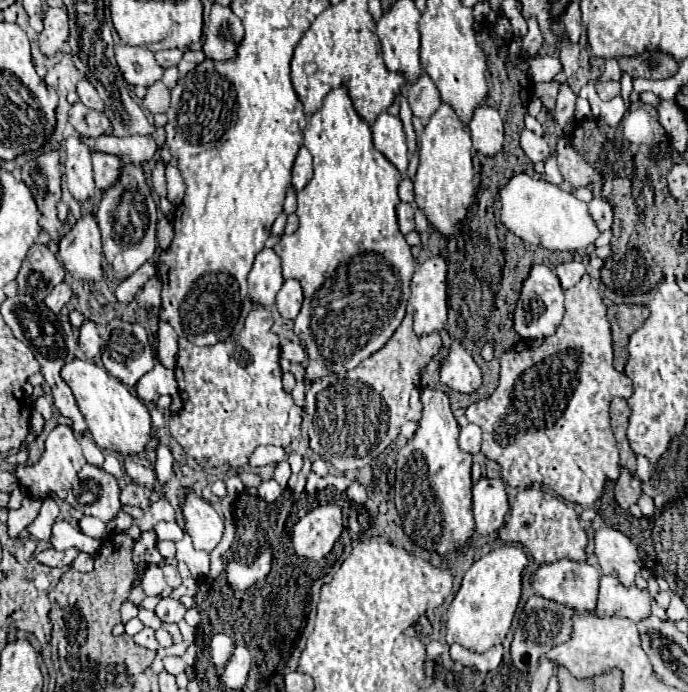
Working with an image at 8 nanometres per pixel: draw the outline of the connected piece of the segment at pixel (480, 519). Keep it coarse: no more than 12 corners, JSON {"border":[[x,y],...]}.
{"border":[[481,478],[473,486],[477,532],[487,536],[509,512],[505,482]]}

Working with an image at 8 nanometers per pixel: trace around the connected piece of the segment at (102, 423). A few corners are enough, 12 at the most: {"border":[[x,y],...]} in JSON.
{"border":[[91,360],[61,368],[99,448],[123,456],[153,434],[147,406]]}

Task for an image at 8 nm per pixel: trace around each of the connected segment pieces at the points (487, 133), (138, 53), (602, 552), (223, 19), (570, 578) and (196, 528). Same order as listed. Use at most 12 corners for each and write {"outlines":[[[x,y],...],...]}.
{"outlines":[[[479,106],[469,124],[473,148],[495,156],[503,144],[503,120]],[[115,46],[115,60],[131,86],[153,86],[163,76],[153,52]],[[619,530],[595,532],[603,574],[635,586],[641,560]],[[213,4],[203,52],[233,60],[245,36],[229,6]],[[559,560],[539,566],[533,590],[589,614],[599,570]],[[183,490],[185,532],[197,550],[223,538],[223,518],[193,490]]]}

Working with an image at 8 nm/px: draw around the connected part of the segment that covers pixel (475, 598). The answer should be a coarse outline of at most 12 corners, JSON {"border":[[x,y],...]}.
{"border":[[499,546],[463,576],[445,642],[505,640],[527,556]]}

